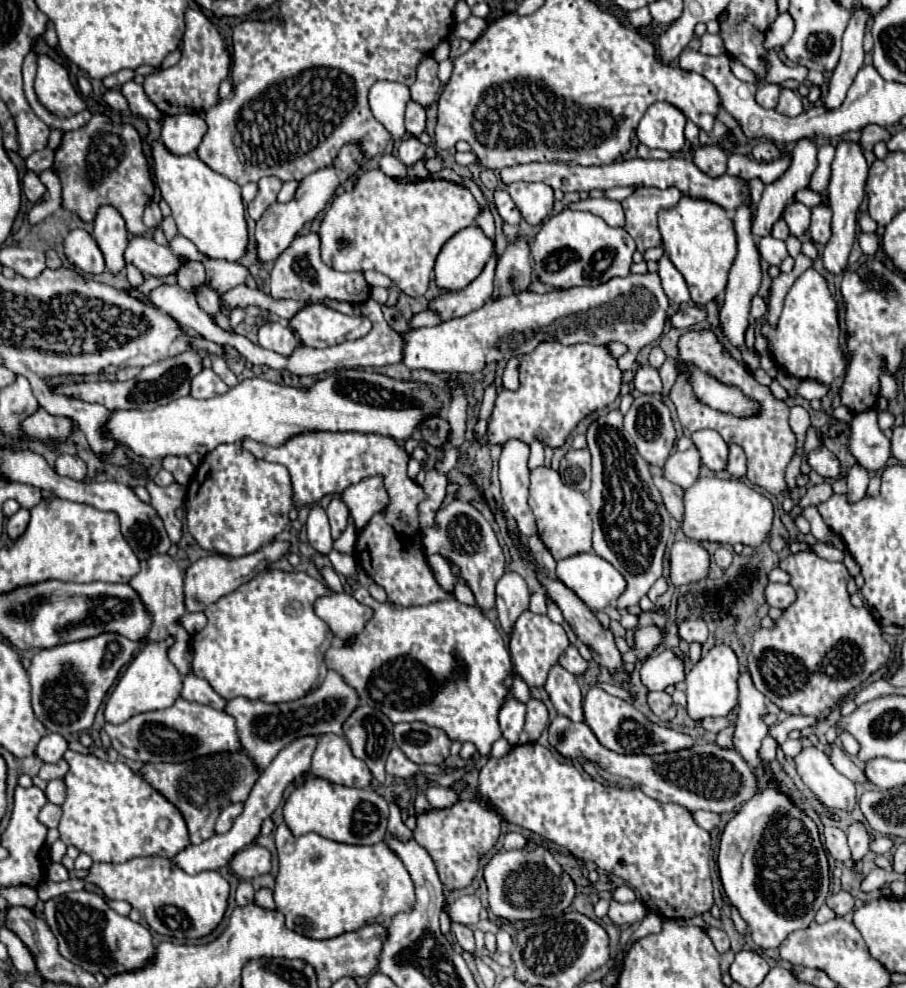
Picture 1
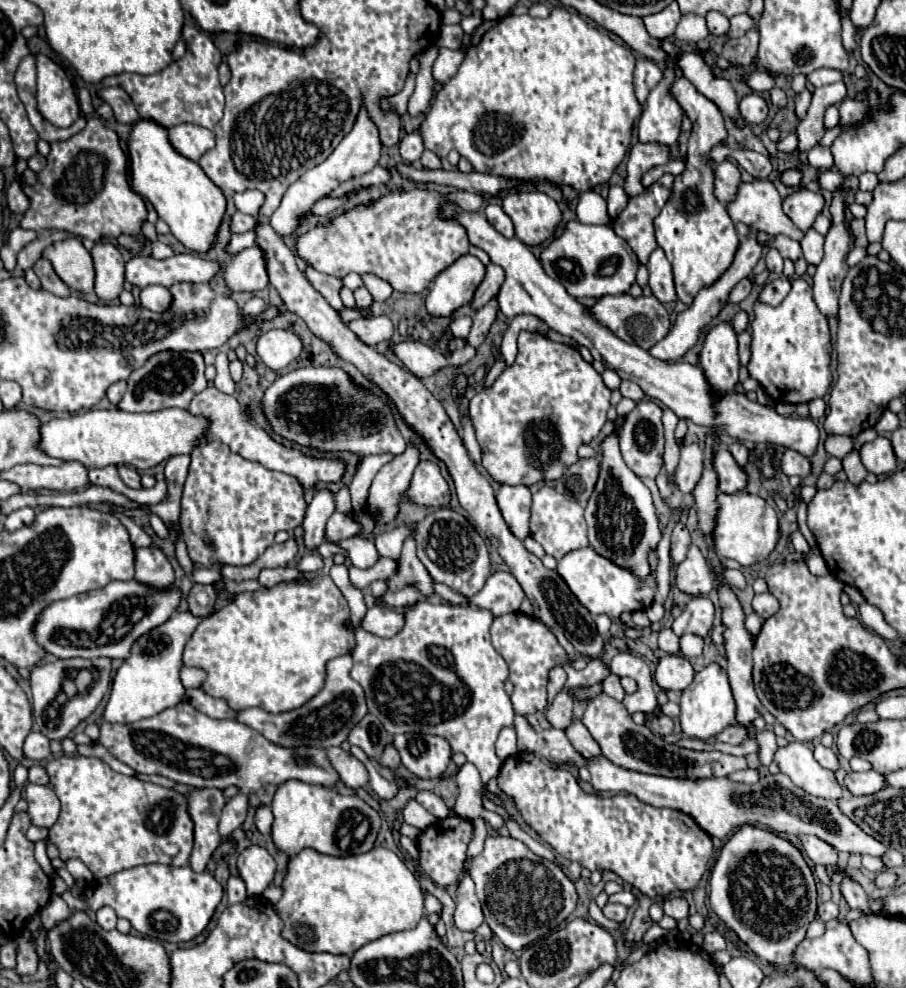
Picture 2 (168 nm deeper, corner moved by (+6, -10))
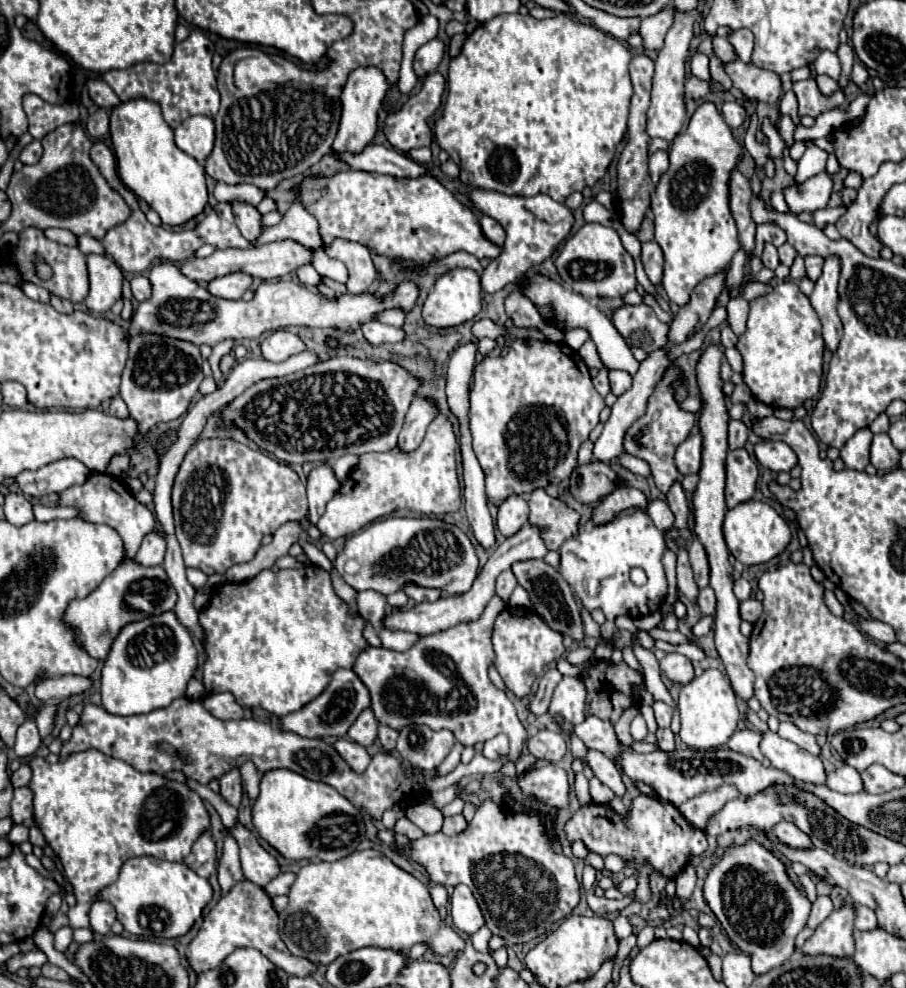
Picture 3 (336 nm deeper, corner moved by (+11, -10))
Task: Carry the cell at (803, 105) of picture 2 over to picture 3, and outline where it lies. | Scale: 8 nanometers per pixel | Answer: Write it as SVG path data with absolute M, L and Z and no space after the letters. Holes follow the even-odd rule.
M813 77L793 83L793 91L795 91L797 101L799 101L799 117L803 117L803 115L817 117L823 111L835 109L835 107L845 103L845 97L843 97L841 91L837 91L835 95L823 99L823 95L819 95L819 89L817 89L817 83L815 83Z

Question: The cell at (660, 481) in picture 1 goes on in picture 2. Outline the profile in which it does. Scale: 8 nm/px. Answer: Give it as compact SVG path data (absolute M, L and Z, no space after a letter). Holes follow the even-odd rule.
M678 523L672 529L672 549L670 549L670 555L672 555L676 565L684 561L684 555L688 553L688 547L690 547L690 531L684 525Z

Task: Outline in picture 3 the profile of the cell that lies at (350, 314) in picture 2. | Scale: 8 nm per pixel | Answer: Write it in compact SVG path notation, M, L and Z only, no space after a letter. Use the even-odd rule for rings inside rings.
M383 309L379 313L373 315L373 319L379 319L385 325L393 325L393 327L401 327L405 321L405 315L399 309Z

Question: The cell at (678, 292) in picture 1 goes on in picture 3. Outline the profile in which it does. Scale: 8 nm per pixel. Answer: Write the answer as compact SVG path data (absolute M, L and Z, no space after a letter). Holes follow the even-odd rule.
M655 241L643 243L641 261L643 261L643 267L645 267L649 281L657 287L663 279L663 251L661 251L661 247Z

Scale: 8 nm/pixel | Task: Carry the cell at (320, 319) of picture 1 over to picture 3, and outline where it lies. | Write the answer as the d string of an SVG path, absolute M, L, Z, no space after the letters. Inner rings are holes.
M367 321L361 325L363 337L371 343L371 345L381 345L381 343L397 343L405 337L405 333L397 327L389 327L383 325L379 321Z

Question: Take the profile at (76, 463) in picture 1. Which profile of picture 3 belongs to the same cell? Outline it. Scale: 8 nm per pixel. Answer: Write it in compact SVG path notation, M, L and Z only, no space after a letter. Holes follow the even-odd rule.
M59 459L37 471L23 471L15 477L19 489L29 497L63 493L73 485L83 485L89 477L87 467L79 459Z

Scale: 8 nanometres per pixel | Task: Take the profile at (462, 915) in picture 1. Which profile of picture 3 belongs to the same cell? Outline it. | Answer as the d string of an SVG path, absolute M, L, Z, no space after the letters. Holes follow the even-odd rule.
M457 885L449 899L451 899L451 919L459 931L473 935L485 925L481 909L467 885Z

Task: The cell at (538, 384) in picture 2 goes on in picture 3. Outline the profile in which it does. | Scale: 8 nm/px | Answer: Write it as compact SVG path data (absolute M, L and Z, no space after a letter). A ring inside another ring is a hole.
M523 337L523 339L513 339L509 353L505 357L497 357L497 355L487 355L483 357L483 361L477 365L475 373L473 373L473 387L471 387L471 413L469 413L469 423L471 423L471 435L473 435L473 449L475 455L481 463L481 469L485 473L485 489L487 489L487 497L499 505L503 499L507 499L507 495L523 495L523 493L531 493L535 487L547 487L549 483L561 483L565 481L571 471L577 467L577 449L579 445L589 437L589 433L595 429L595 425L599 423L599 413L605 407L605 399L595 391L593 381L589 377L587 367L583 365L583 361L579 359L579 355L575 353L575 361L573 357L567 353L567 345L565 343L551 343L551 341L537 341L533 337Z

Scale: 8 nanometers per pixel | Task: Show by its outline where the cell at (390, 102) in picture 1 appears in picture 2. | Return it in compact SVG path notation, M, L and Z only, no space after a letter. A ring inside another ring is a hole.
M410 73L410 75L408 75L408 79L406 79L404 89L402 89L398 95L388 97L388 99L382 99L382 109L386 109L386 111L394 109L398 115L404 115L404 113L406 113L408 99L410 99L410 95L412 95L412 91L414 91L414 79L416 79L416 75L414 75L414 73Z

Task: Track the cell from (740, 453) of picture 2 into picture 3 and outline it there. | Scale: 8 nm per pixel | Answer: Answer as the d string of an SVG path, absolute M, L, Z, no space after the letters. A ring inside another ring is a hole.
M731 421L729 423L729 449L733 451L733 449L745 447L747 435L749 435L749 429L743 421Z

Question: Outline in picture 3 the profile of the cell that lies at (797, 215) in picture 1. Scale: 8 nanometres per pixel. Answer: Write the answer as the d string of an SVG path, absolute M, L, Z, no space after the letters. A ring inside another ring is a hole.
M819 173L805 183L795 183L783 189L783 197L793 215L799 213L815 213L817 209L825 209L831 195L831 177L827 173Z

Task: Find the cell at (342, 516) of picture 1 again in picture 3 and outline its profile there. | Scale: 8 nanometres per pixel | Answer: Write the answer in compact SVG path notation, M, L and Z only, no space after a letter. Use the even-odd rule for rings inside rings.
M439 415L427 427L423 443L413 453L399 453L399 449L379 455L361 455L357 469L349 473L337 495L327 503L327 511L319 519L319 531L329 537L349 537L397 509L409 509L419 516L439 515L457 511L461 505L461 489L455 473L457 437L447 417Z

